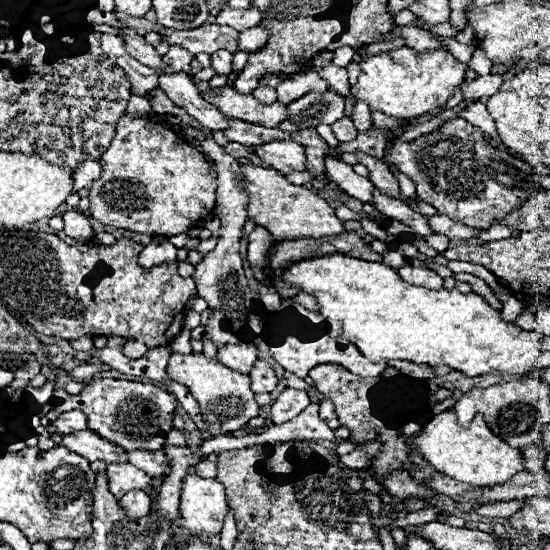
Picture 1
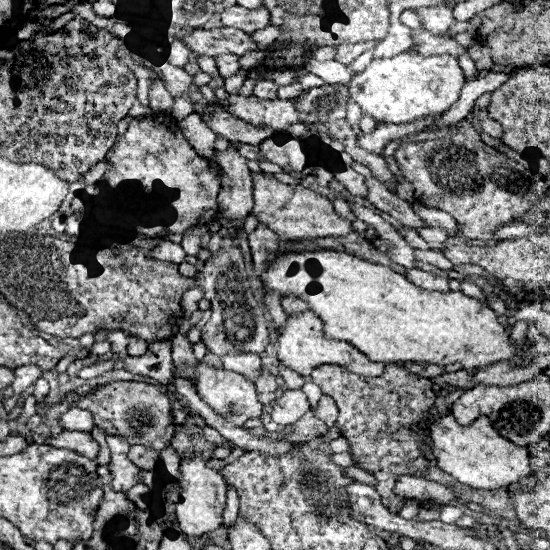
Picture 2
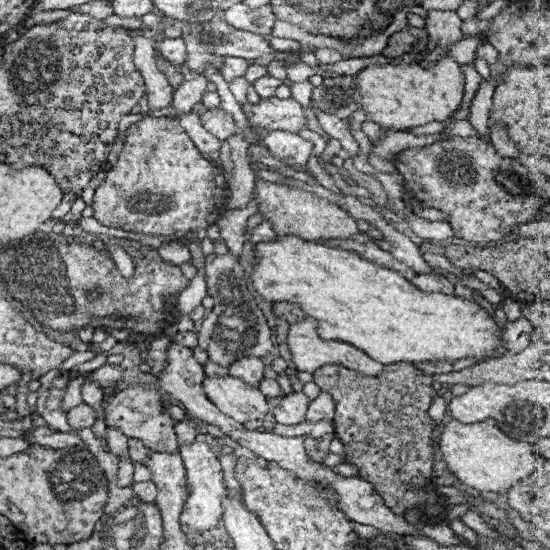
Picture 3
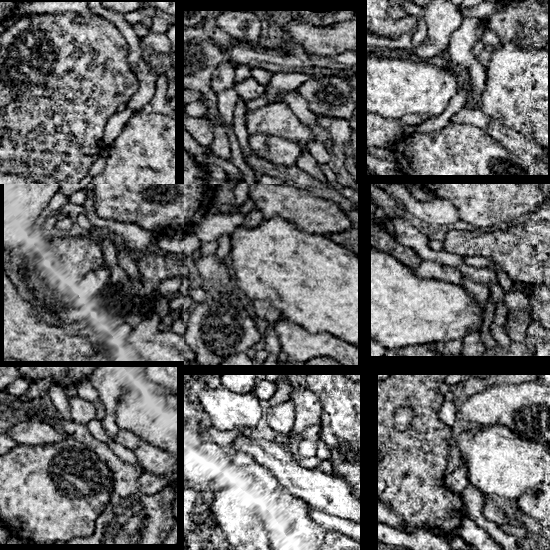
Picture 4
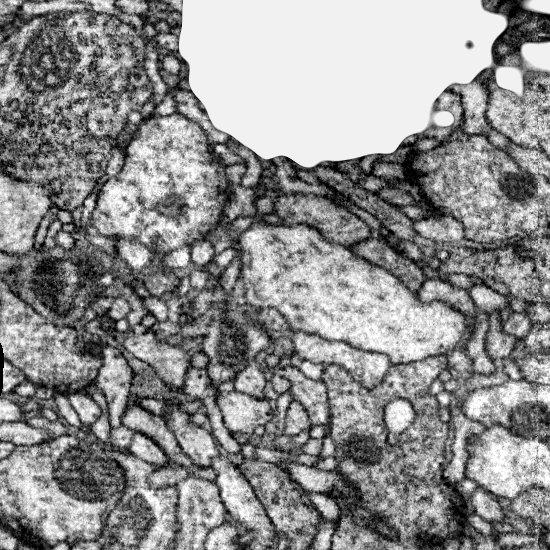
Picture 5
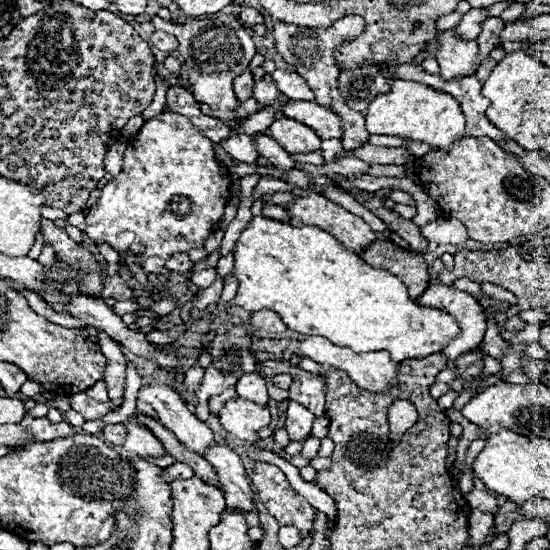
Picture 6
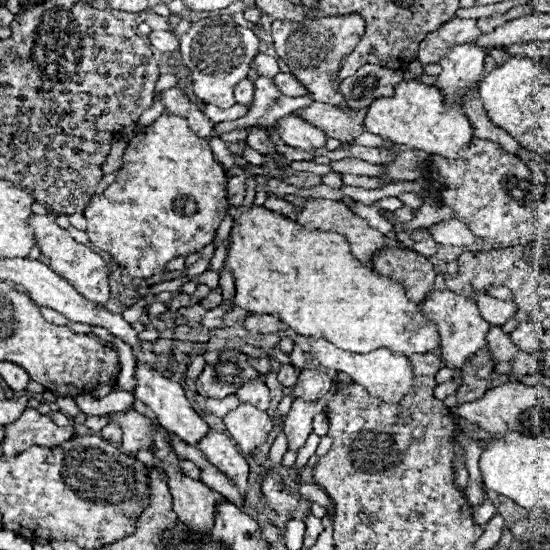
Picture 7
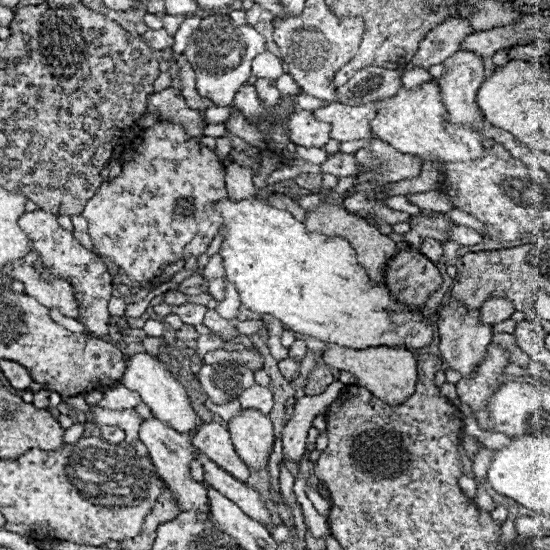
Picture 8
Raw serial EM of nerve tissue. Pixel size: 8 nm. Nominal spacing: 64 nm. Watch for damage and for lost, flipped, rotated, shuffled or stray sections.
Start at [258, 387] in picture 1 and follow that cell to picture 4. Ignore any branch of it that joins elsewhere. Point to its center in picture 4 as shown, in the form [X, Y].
[265, 391]

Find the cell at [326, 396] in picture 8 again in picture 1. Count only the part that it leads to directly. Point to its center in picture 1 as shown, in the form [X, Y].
[290, 403]

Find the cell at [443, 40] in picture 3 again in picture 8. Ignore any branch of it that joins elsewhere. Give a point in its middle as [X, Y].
[463, 75]

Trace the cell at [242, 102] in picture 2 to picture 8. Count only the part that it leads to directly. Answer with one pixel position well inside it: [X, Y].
[347, 123]

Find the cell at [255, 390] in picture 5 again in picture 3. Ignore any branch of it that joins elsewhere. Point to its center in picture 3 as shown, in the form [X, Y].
[251, 369]

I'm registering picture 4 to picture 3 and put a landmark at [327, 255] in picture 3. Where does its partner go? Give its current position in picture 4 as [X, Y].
[314, 248]

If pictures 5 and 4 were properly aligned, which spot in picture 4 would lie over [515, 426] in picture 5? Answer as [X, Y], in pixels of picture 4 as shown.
[522, 429]

